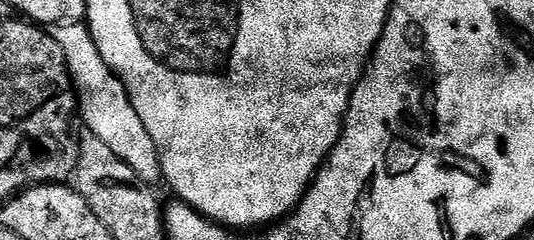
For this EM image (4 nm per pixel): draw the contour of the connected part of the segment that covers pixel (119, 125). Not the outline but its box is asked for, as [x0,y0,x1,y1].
[49,23,163,187]

